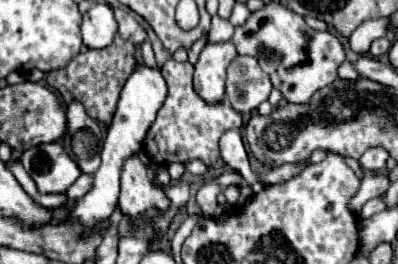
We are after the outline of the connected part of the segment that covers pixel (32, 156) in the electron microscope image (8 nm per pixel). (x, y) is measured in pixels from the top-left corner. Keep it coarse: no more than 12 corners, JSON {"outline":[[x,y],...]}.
{"outline":[[59,143],[27,149],[21,163],[41,193],[81,175]]}

